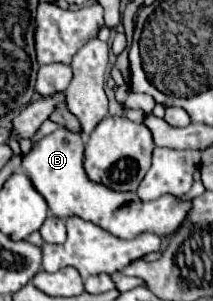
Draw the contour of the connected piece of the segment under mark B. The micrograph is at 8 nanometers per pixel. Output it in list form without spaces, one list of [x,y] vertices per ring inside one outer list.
[[[59,128],[45,138],[33,142],[31,150],[21,160],[21,170],[31,180],[33,188],[45,198],[49,210],[57,218],[79,216],[89,220],[109,234],[131,240],[141,232],[153,232],[157,236],[173,236],[191,210],[191,200],[181,200],[177,196],[165,194],[157,200],[143,202],[137,192],[117,192],[109,190],[105,184],[89,180],[83,166],[83,140],[81,132],[71,132],[67,128]]]

